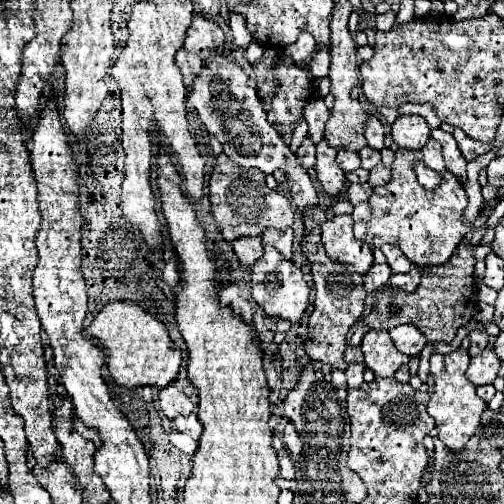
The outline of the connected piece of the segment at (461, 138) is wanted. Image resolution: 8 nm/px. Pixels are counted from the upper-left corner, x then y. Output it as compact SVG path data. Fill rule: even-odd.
M455 129L453 137L455 137L455 141L457 141L457 145L459 145L459 149L461 149L461 153L463 153L463 157L465 157L467 161L473 161L473 159L477 159L479 155L483 155L483 153L487 153L487 151L493 149L493 145L473 141L473 139L467 137L461 129Z

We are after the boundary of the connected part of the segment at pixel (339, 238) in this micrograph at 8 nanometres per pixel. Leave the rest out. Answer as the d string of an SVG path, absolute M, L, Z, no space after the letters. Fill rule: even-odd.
M335 215L331 221L325 221L321 225L321 243L333 261L351 263L361 275L373 265L371 247L353 237L351 215Z

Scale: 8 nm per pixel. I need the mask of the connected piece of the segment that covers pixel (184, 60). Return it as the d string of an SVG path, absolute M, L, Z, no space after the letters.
M181 49L181 51L175 55L175 63L177 63L177 67L179 67L181 73L183 73L183 83L185 83L187 87L191 87L195 75L199 75L199 71L203 69L201 57L195 55L195 53L189 53L189 51L185 51L185 49Z

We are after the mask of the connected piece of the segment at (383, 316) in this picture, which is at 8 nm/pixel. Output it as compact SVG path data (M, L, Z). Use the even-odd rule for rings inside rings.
M470 242L462 249L457 249L449 263L429 267L425 269L419 287L413 293L403 293L393 289L389 283L375 293L373 297L373 309L369 315L361 317L357 323L365 323L365 333L371 329L377 331L389 331L397 325L411 323L417 325L417 329L427 335L427 341L443 341L451 343L457 335L457 329L463 327L475 313L474 291L474 258L475 246ZM449 269L449 271L447 271ZM451 273L451 275L447 275ZM449 283L449 285L447 285Z

